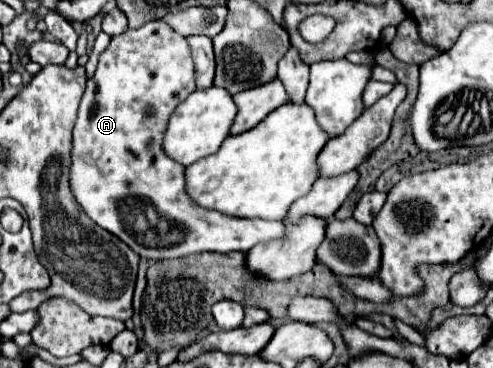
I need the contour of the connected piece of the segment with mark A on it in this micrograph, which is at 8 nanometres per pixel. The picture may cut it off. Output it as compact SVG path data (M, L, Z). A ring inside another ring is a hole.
M162 19L158 21L150 21L138 29L128 29L126 33L118 35L118 37L112 37L108 49L100 55L100 61L98 61L98 69L94 73L94 77L90 77L86 81L86 91L84 91L84 97L80 101L80 109L78 109L78 121L74 125L74 151L72 151L72 167L70 167L70 185L72 185L72 191L74 191L74 197L78 199L78 203L82 205L82 209L90 215L90 219L94 219L96 225L100 225L102 229L114 233L116 237L120 237L132 251L136 251L140 257L146 257L146 259L152 259L152 261L160 261L160 259L176 259L176 257L182 257L182 255L192 255L192 253L200 253L200 251L220 251L220 253L228 253L228 251L248 251L250 247L254 247L256 243L268 243L268 241L274 241L274 239L282 239L286 235L286 227L282 221L266 221L266 219L230 219L226 215L218 215L218 213L212 213L212 211L198 211L198 207L194 207L194 203L190 203L190 199L186 199L186 191L184 191L184 167L174 163L168 155L162 155L162 135L166 131L166 119L170 117L170 113L174 111L174 107L178 103L182 103L190 93L194 91L194 63L192 63L192 57L190 57L190 47L186 43L186 37L178 35L176 31L172 31ZM148 205L154 205L154 209L158 211L158 215L162 215L162 219L166 219L168 223L174 223L174 227L180 227L180 231L184 233L184 239L180 243L176 243L174 247L154 247L154 245L148 245L144 237L138 237L138 233L142 231L142 235L146 235L148 227L146 229L140 229L140 215L146 215L146 207Z

